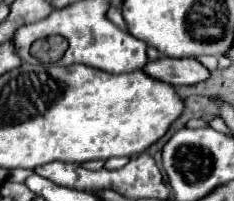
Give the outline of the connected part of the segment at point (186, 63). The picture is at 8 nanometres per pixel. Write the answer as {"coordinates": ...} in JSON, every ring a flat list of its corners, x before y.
{"coordinates":[[161,56,153,62,147,62,143,72,149,74,151,78,167,82,171,86,197,84,197,82,203,82,209,78,209,70,203,64,199,64,195,58]]}

